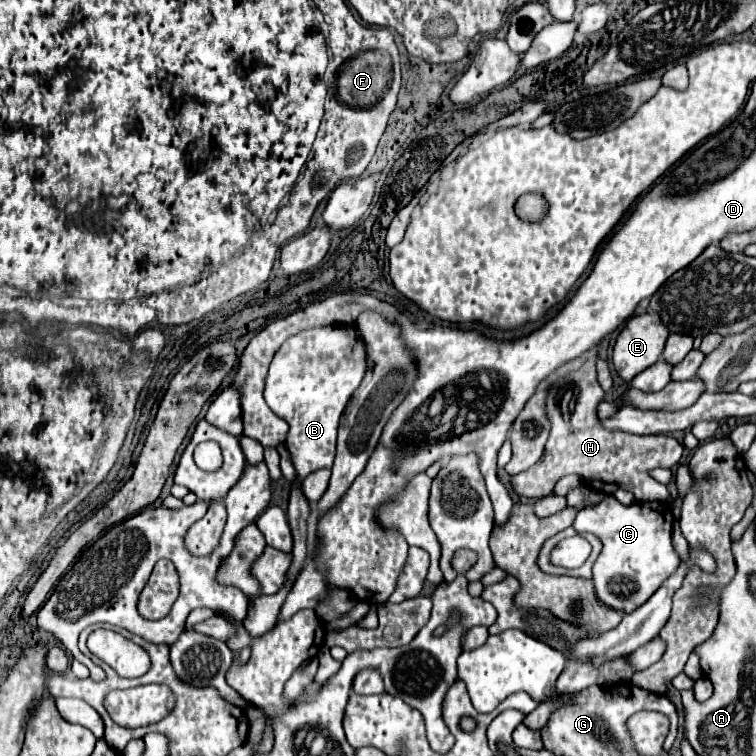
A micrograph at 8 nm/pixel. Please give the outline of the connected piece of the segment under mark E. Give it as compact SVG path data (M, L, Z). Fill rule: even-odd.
M656 313L628 319L614 343L612 363L616 373L630 383L632 377L654 365L664 351L668 333Z

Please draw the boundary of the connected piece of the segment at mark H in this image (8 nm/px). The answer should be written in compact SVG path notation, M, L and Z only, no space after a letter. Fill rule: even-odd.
M588 355L588 357L578 361L578 367L566 365L566 375L552 377L552 381L548 385L548 393L546 393L546 405L544 405L548 421L552 425L550 437L546 443L546 451L540 457L538 465L534 465L528 471L522 471L522 473L512 477L514 491L522 497L538 499L538 497L552 493L552 489L560 477L564 477L568 473L576 473L588 485L592 485L592 489L602 491L602 493L614 493L616 489L626 489L626 491L636 495L636 501L670 503L670 493L666 489L666 485L654 481L648 475L648 471L656 469L656 467L674 467L680 461L684 447L672 435L664 435L664 433L640 437L640 435L630 435L630 433L622 433L622 431L608 431L602 427L600 419L596 417L596 405L598 405L598 401L602 401L604 391L598 383L598 377L596 377L596 359L598 359L598 355Z

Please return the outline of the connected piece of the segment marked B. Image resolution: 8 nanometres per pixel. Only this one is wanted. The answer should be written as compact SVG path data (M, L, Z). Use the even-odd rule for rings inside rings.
M322 325L288 337L276 351L264 387L268 407L288 425L286 449L300 479L318 469L330 469L336 451L340 415L366 373L368 353L356 325Z

